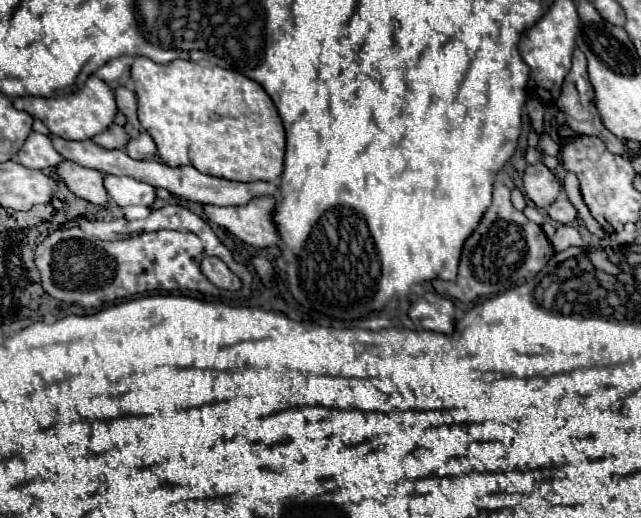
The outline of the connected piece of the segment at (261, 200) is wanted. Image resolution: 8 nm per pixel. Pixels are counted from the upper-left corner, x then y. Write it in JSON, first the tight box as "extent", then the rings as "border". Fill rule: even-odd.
{"extent":[204,195,280,249],"border":[[[270,195],[254,197],[246,205],[240,207],[218,207],[218,205],[204,205],[206,217],[236,235],[240,241],[264,249],[274,247],[280,243],[276,227],[272,223],[276,199]]]}

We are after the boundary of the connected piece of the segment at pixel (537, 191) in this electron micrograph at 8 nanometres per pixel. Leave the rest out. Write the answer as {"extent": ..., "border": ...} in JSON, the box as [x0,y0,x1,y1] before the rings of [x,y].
{"extent":[524,163,560,209],"border":[[[536,163],[536,165],[528,165],[524,171],[524,189],[536,207],[546,209],[556,201],[560,183],[544,163]]]}

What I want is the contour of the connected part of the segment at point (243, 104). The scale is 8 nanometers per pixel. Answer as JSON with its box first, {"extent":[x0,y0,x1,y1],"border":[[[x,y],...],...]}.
{"extent":[130,57,284,181],"border":[[[146,57],[134,59],[130,77],[136,85],[138,121],[154,139],[158,155],[166,165],[192,165],[206,175],[230,181],[276,181],[282,175],[284,127],[272,99],[256,81],[222,67],[200,67],[198,63],[182,59],[158,65]]]}

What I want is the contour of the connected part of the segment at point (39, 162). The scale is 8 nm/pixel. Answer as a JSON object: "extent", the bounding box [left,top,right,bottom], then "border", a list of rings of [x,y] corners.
{"extent":[16,133,62,169],"border":[[[30,133],[28,139],[24,141],[24,145],[20,147],[16,161],[22,163],[28,169],[52,169],[56,167],[62,157],[60,153],[52,147],[52,139],[40,133]]]}

